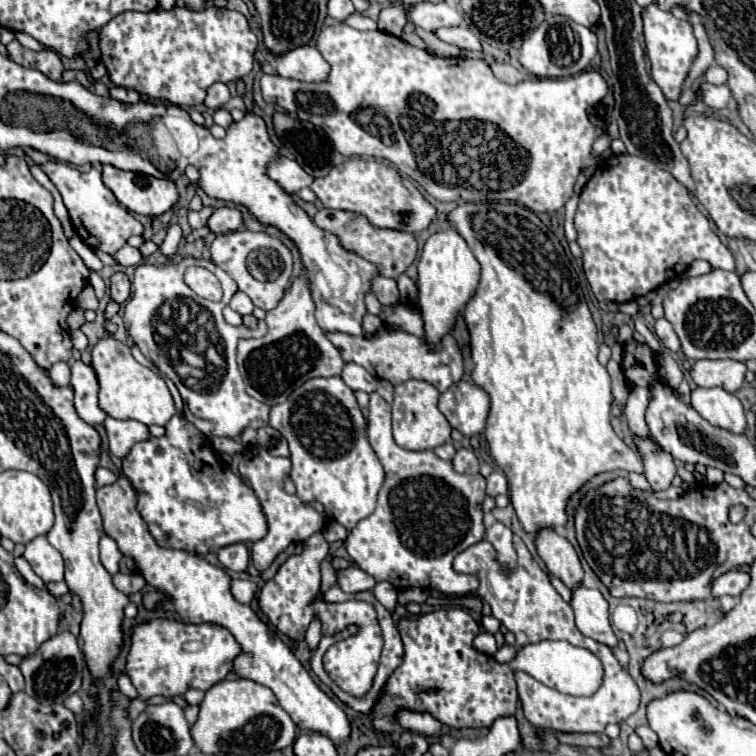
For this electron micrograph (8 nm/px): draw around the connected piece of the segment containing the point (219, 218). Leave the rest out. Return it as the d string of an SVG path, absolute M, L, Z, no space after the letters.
M222 207L222 209L216 209L214 215L208 219L208 227L216 235L228 233L228 231L238 231L238 229L244 229L244 217L238 209Z

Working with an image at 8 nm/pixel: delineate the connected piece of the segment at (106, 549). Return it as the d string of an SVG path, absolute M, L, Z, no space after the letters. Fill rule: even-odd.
M102 535L102 539L100 539L100 559L102 559L104 569L106 569L110 575L118 573L122 553L120 553L116 541L114 541L112 537L108 537L108 535Z

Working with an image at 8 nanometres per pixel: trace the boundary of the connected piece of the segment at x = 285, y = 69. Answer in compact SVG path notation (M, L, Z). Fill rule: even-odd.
M300 45L298 49L290 49L290 53L274 55L276 71L282 77L298 79L298 81L324 81L328 77L330 65L312 45Z

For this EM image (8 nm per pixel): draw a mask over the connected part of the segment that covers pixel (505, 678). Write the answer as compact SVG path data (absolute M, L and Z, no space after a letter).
M440 609L428 615L420 615L416 619L400 619L398 623L402 641L404 641L404 661L392 673L384 687L384 695L372 711L372 721L378 731L388 733L394 725L394 713L402 707L414 711L428 711L444 725L460 729L460 727L490 727L498 717L510 717L518 705L518 691L514 681L514 669L510 665L496 663L490 655L480 653L472 647L472 637L480 633L478 623L462 609Z

